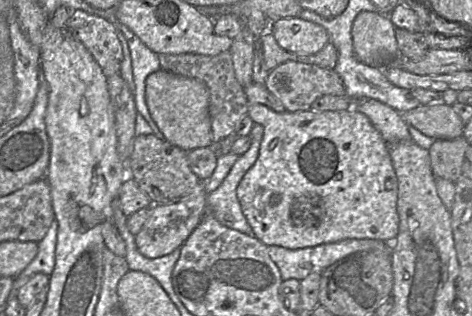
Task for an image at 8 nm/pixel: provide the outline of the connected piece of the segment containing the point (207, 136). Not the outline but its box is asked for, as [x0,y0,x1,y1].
[145,69,213,151]

